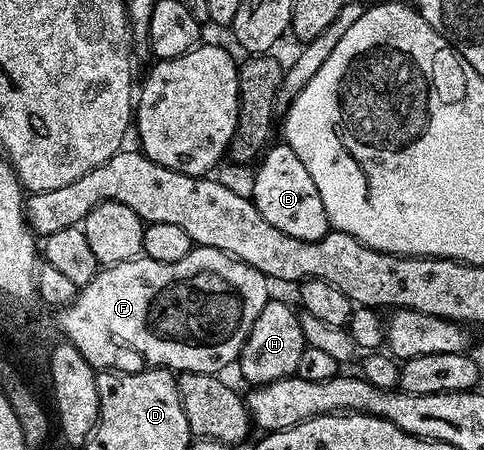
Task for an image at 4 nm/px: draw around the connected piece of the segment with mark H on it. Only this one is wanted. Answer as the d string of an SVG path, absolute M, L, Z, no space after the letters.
M272 298L265 305L265 309L261 309L257 321L253 321L253 329L249 329L249 337L237 360L237 368L239 367L247 385L289 379L298 372L305 344L299 311L292 307L279 299Z

